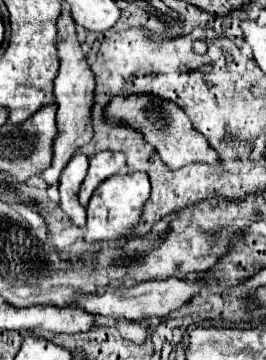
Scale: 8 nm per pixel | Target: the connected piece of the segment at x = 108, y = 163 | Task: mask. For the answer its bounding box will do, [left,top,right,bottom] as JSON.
[80,152,126,206]

